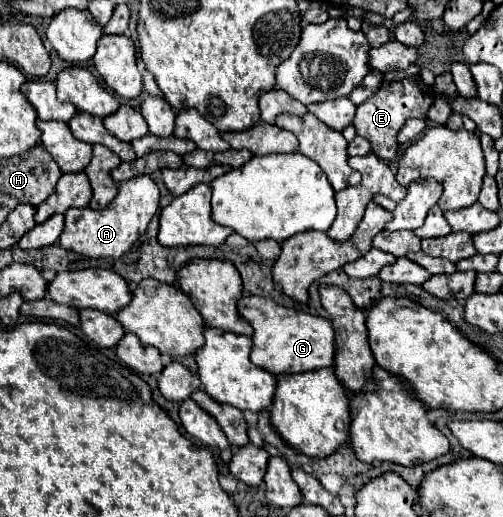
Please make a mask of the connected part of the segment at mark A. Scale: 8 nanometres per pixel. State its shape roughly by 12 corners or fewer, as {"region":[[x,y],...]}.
{"region":[[148,176],[118,186],[102,210],[70,208],[60,244],[120,258],[146,232],[160,190]]}

